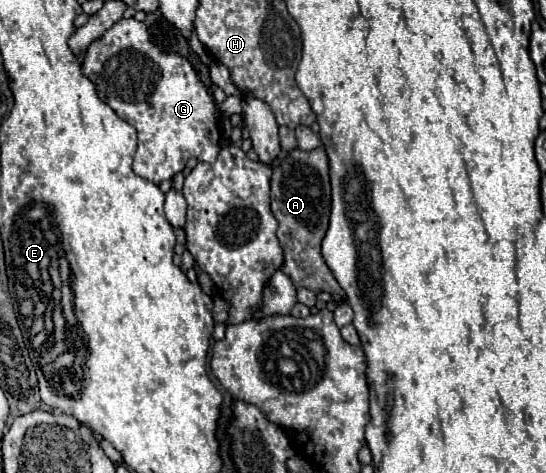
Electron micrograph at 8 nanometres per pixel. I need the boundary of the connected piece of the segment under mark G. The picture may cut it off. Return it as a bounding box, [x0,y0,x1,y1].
[82,20,220,184]

